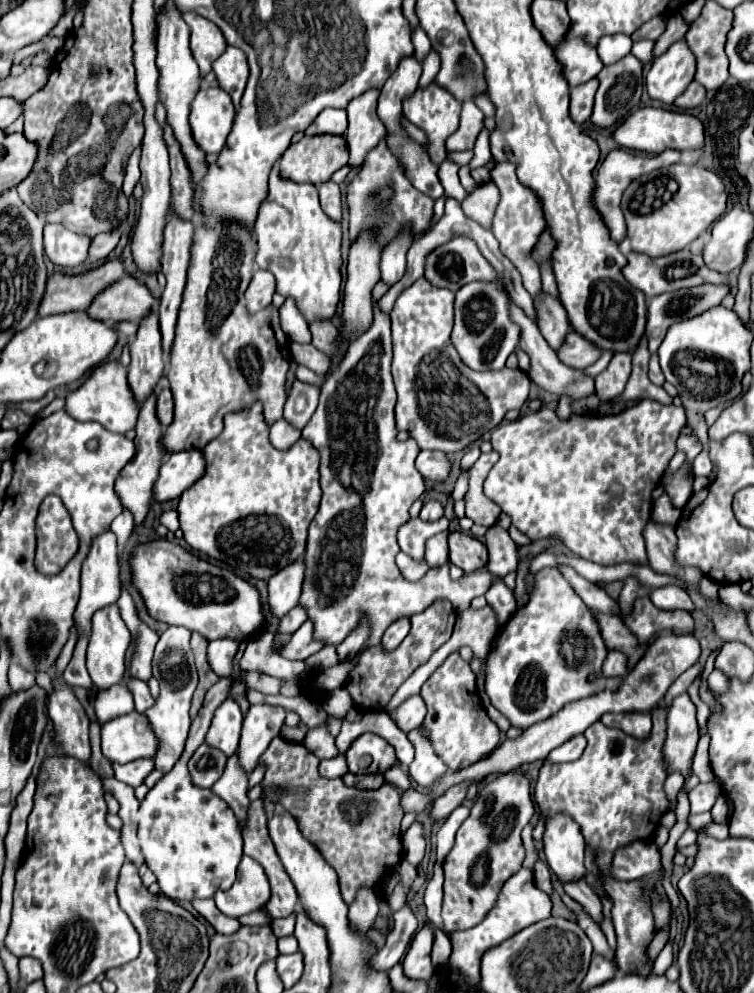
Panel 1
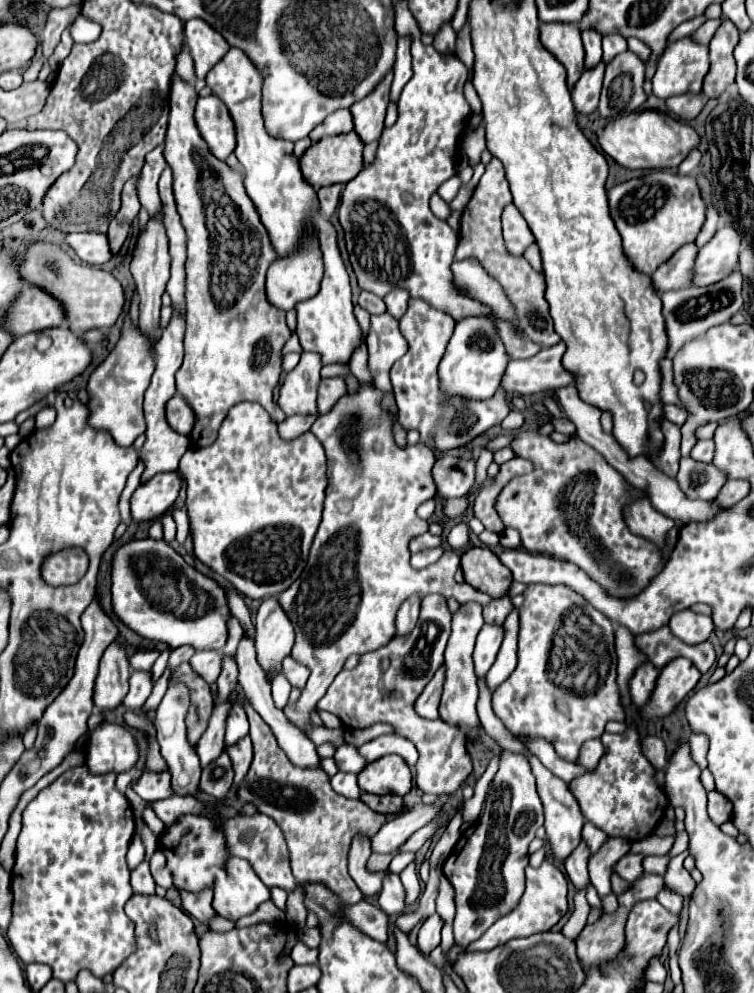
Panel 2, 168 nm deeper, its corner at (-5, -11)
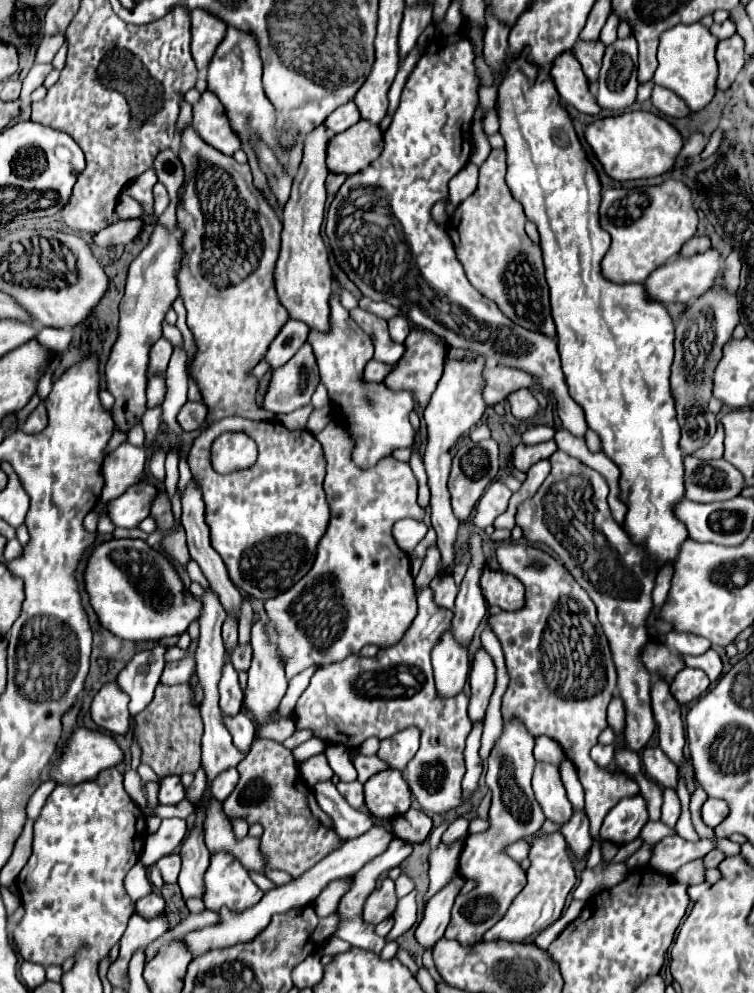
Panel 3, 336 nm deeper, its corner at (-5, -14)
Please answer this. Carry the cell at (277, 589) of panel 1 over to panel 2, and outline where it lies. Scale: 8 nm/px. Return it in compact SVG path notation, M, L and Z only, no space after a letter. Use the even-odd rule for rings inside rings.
M277 595L261 603L257 611L257 659L265 673L281 671L281 661L291 653L295 643L295 629L283 611Z

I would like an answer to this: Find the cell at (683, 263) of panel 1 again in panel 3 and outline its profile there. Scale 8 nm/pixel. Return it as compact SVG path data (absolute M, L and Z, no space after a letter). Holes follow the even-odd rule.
M693 236L683 248L681 248L681 256L691 256L691 254L697 254L697 252L705 252L707 248L711 246L711 240L709 236Z

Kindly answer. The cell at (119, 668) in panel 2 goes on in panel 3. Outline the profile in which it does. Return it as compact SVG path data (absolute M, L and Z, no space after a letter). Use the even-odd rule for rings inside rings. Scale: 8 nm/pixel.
M105 684L93 704L91 704L91 718L93 722L111 732L111 734L127 734L129 732L129 710L127 710L127 694L115 684Z

